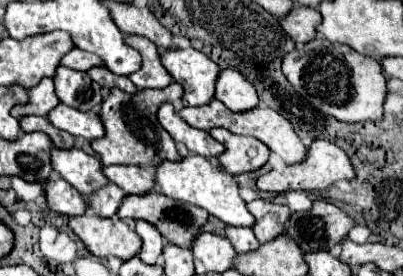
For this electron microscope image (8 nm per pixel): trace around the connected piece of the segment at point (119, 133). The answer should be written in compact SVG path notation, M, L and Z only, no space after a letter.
M175 81L163 89L141 89L133 95L127 95L121 89L113 87L109 95L103 99L101 111L99 111L99 119L103 119L105 135L103 139L91 141L91 147L101 157L103 165L123 163L123 165L153 165L155 167L155 163L161 163L163 159L177 161L179 153L175 149L175 141L159 125L157 109L165 101L179 101L181 95L183 95L183 89Z

